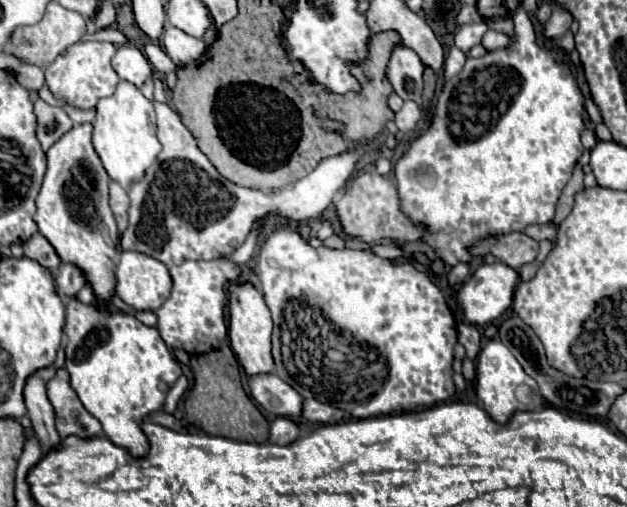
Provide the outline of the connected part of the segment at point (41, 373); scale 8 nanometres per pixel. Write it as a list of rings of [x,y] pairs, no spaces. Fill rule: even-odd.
[[[61,347],[57,353],[57,361],[51,367],[37,369],[31,373],[23,387],[23,399],[27,405],[27,415],[33,423],[33,431],[41,441],[43,451],[55,447],[59,443],[59,433],[55,429],[55,411],[51,409],[51,403],[47,401],[47,393],[43,385],[47,383],[47,377],[53,377],[55,371],[64,366],[65,349]]]

